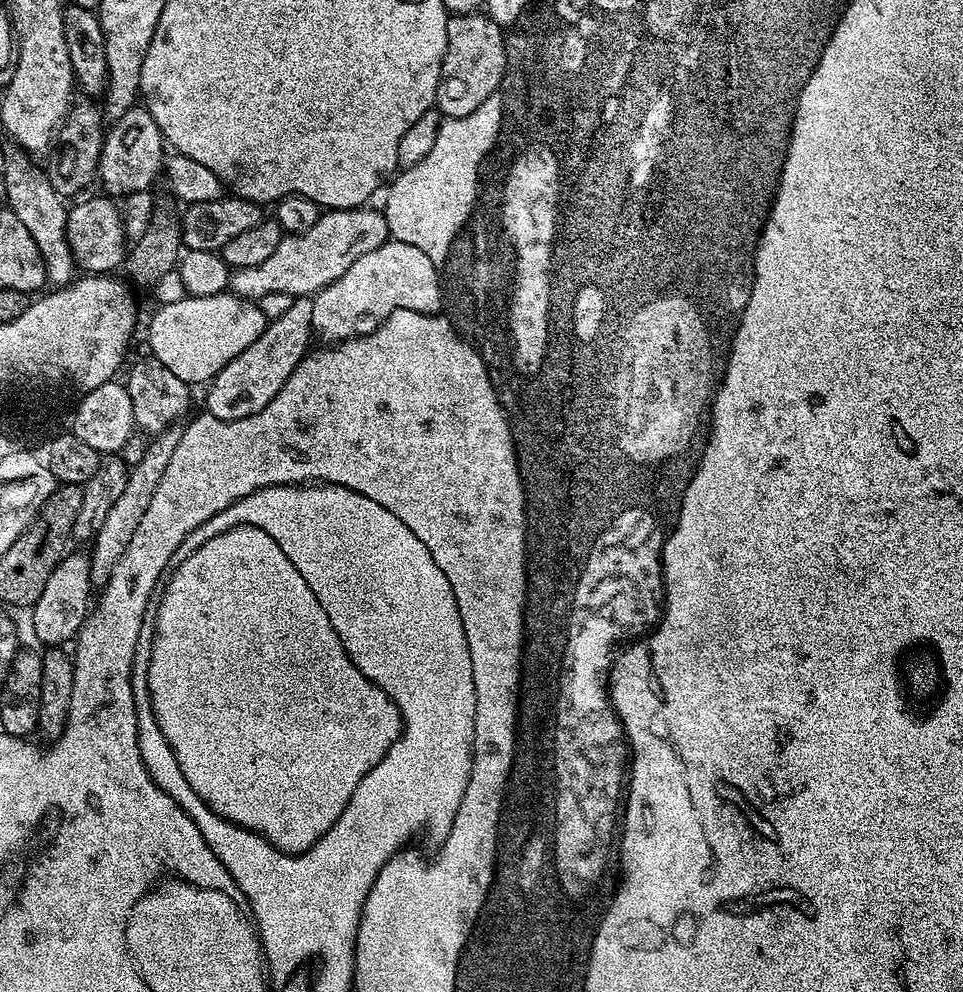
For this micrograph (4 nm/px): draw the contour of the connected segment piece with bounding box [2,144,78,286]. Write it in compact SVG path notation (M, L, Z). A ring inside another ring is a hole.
M7 145L2 158L5 161L5 203L14 215L29 230L30 236L43 256L44 272L47 281L54 286L66 286L75 279L77 267L66 242L66 218L68 211L65 201L54 191L47 173L33 166L31 155L16 145Z

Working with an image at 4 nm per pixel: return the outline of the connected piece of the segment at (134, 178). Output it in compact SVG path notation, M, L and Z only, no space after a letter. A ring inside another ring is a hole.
M131 108L122 114L122 118L111 121L104 133L100 165L96 171L98 184L113 198L140 196L153 187L151 184L156 179L161 179L165 159L166 145L163 134L158 130L158 122L154 122L147 108Z

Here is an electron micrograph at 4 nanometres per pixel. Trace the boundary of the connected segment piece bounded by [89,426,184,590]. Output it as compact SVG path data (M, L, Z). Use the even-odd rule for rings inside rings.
M173 426L164 432L155 433L148 441L148 449L142 460L137 465L129 467L126 490L122 490L121 496L114 501L106 522L102 522L98 534L90 542L90 548L92 548L89 560L90 582L93 589L99 590L104 587L110 574L114 574L114 566L118 566L118 558L126 554L126 546L130 546L130 541L134 539L142 517L146 514L146 510L150 510L150 498L154 498L154 490L158 490L158 482L162 482L162 474L166 474L166 465L174 455L174 449L178 446L183 433L184 429L180 426Z

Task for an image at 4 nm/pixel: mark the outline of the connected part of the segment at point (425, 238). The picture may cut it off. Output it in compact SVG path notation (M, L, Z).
M443 119L435 142L429 145L414 166L401 169L391 179L387 192L382 211L387 218L389 237L412 244L419 250L430 248L428 256L434 260L444 256L456 226L460 226L468 214L468 184L462 184L462 130L456 130L456 124Z

